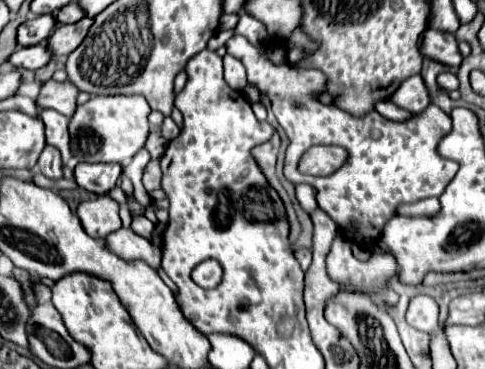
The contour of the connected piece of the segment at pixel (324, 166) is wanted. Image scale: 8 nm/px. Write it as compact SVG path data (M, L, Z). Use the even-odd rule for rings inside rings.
M312 147L300 159L302 173L334 173L346 161L346 151L342 147Z

